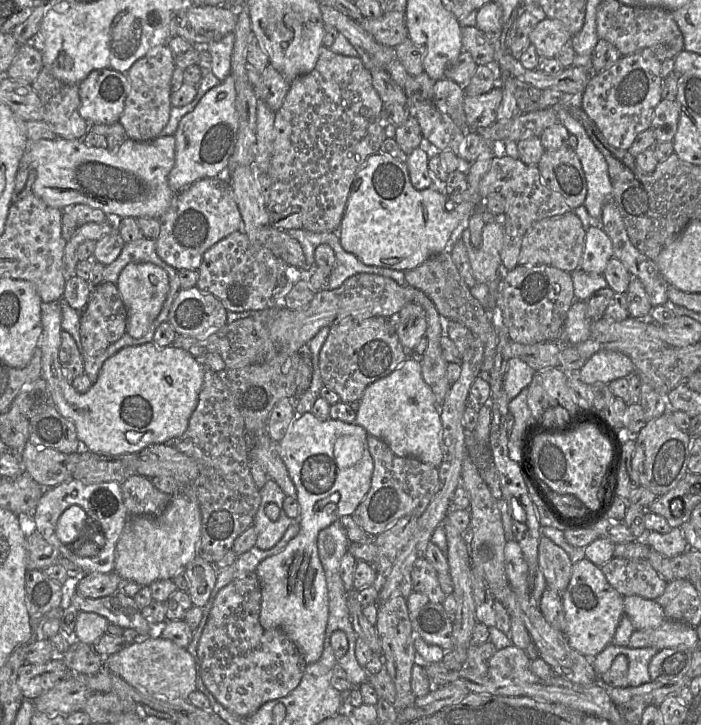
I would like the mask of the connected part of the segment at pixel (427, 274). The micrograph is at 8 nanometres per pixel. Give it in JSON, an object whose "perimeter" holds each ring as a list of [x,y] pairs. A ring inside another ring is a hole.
{"perimeter":[[[449,251],[436,254],[417,268],[405,271],[406,285],[421,290],[435,305],[443,320],[457,321],[465,325],[474,335],[480,338],[485,346],[484,359],[480,377],[486,379],[494,366],[495,351],[497,347],[497,334],[492,324],[492,312],[485,308],[471,294],[455,266]]]}

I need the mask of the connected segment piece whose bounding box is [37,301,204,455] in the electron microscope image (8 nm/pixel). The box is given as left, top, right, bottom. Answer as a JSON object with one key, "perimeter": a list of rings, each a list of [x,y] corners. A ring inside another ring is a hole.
{"perimeter":[[[42,302],[42,334],[37,343],[37,345],[42,350],[42,377],[47,382],[54,406],[63,417],[70,419],[75,424],[77,437],[81,443],[85,444],[88,450],[94,453],[106,455],[138,453],[142,449],[152,444],[170,443],[172,440],[181,436],[187,430],[189,419],[197,406],[199,392],[202,388],[204,380],[204,366],[187,350],[175,347],[174,345],[159,347],[153,341],[142,345],[124,347],[104,362],[97,381],[92,384],[91,388],[86,393],[81,394],[77,392],[72,384],[65,378],[59,361],[59,349],[61,345],[62,330],[62,309],[60,302]]]}

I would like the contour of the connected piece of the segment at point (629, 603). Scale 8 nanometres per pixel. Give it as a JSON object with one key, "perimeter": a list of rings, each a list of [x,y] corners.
{"perimeter":[[[624,596],[624,615],[629,618],[635,631],[659,627],[665,620],[664,608],[655,600],[640,596]]]}

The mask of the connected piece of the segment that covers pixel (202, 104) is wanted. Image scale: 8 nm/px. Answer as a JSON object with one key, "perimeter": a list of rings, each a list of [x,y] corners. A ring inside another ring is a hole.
{"perimeter":[[[230,74],[218,86],[205,93],[192,112],[184,115],[174,134],[175,165],[168,176],[168,184],[179,193],[204,178],[222,177],[233,154],[238,132],[236,89]]]}

